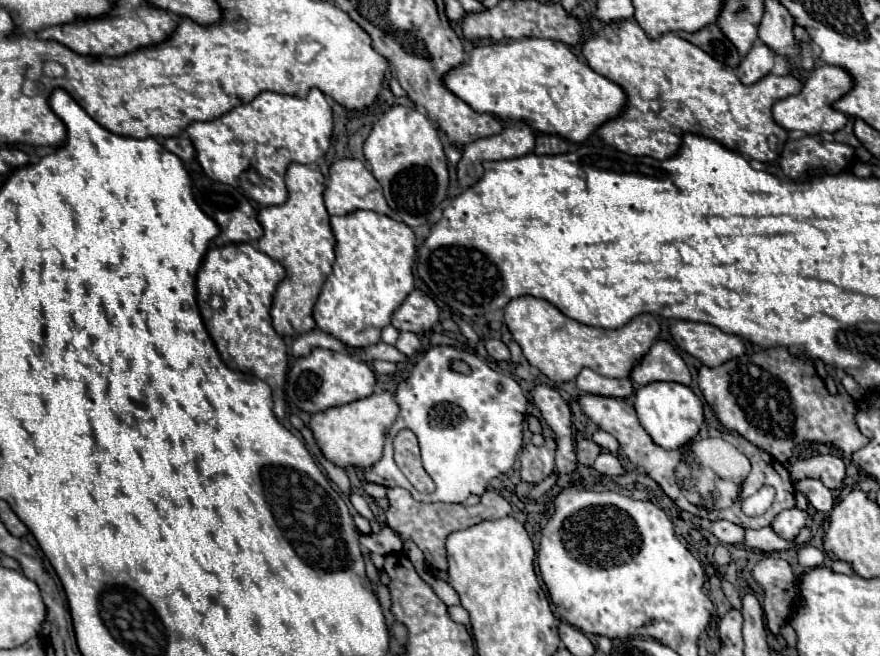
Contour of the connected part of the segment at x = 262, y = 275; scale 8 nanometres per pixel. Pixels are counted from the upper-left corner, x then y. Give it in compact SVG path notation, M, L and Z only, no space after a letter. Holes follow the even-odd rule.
M229 243L223 247L213 247L199 273L197 273L197 305L203 323L221 353L223 363L229 369L253 375L265 381L273 391L273 411L279 419L285 417L285 375L287 375L287 345L281 335L275 333L271 325L271 299L277 285L285 279L285 269L255 249L249 243ZM221 295L223 307L211 309L209 297Z

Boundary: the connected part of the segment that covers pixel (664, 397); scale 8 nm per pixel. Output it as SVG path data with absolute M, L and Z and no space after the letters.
M657 381L641 387L635 393L635 411L643 425L643 429L651 435L651 439L663 449L677 449L691 441L703 423L703 401L693 393L691 387L681 383Z

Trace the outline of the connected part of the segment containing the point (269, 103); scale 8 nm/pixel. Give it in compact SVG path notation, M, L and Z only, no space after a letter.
M311 89L303 99L265 91L251 103L239 105L217 119L191 123L187 133L207 177L241 187L245 195L261 205L281 205L287 201L287 165L315 163L327 153L333 135L333 115L319 89Z

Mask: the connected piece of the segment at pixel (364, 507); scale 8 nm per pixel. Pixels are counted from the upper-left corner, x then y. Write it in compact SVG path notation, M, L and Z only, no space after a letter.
M353 493L351 495L351 503L353 503L353 507L355 507L355 511L359 513L359 515L363 515L367 521L377 521L375 519L375 515L371 513L371 509L369 509L369 505L367 505L367 501L361 497L361 495L357 495L357 493Z

